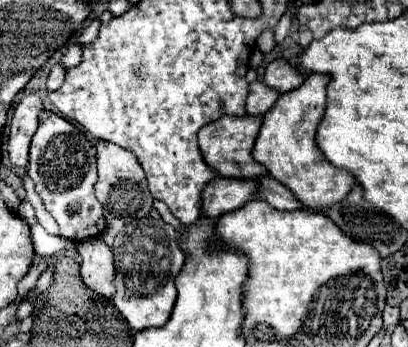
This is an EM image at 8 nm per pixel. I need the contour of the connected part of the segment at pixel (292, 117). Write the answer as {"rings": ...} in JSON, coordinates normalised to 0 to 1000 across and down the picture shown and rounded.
{"rings":[[[772,210],[757,216],[733,256],[684,274],[679,297],[645,337],[645,360],[620,424],[620,458],[645,476],[664,510],[694,527],[752,602],[811,597],[846,573],[870,533],[865,504],[811,481],[772,412],[772,378],[797,320],[801,228],[806,222]]]}

